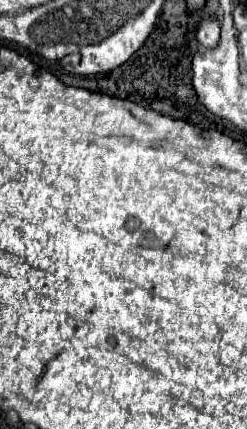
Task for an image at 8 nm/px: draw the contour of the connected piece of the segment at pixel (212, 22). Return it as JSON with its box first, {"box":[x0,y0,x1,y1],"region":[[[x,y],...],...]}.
{"box":[197,19,223,49],"region":[[[203,19],[201,25],[199,25],[199,29],[197,29],[197,41],[205,49],[215,47],[217,41],[219,41],[219,37],[221,37],[221,29],[223,29],[223,21],[221,27],[221,23],[217,19]]]}

